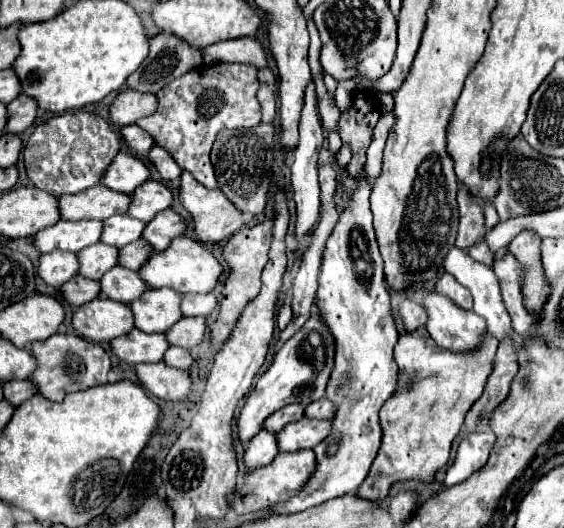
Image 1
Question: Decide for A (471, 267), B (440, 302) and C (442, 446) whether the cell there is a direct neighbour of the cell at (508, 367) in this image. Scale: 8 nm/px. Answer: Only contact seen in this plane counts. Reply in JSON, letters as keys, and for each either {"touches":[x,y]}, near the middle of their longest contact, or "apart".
{"A":{"touches":[511,342]},"B":"apart","C":{"touches":[485,384]}}

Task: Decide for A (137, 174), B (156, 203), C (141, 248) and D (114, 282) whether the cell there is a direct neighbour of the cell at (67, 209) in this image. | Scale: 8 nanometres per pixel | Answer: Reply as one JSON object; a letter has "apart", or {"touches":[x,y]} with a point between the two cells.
{"A":{"touches":[113,189]},"B":{"touches":[129,204]},"C":"apart","D":"apart"}

